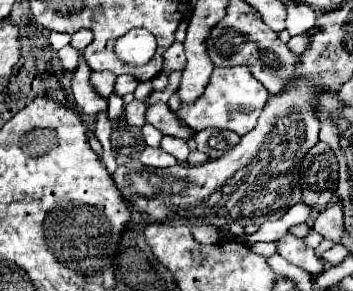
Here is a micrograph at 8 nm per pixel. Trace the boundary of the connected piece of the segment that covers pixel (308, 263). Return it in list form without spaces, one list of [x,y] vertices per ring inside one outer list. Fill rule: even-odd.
[[[290,233],[284,235],[280,241],[276,241],[276,247],[278,247],[278,253],[286,261],[302,267],[308,273],[318,273],[322,269],[322,261],[316,257],[314,249],[306,247],[302,239],[298,239],[298,237],[290,235]]]

